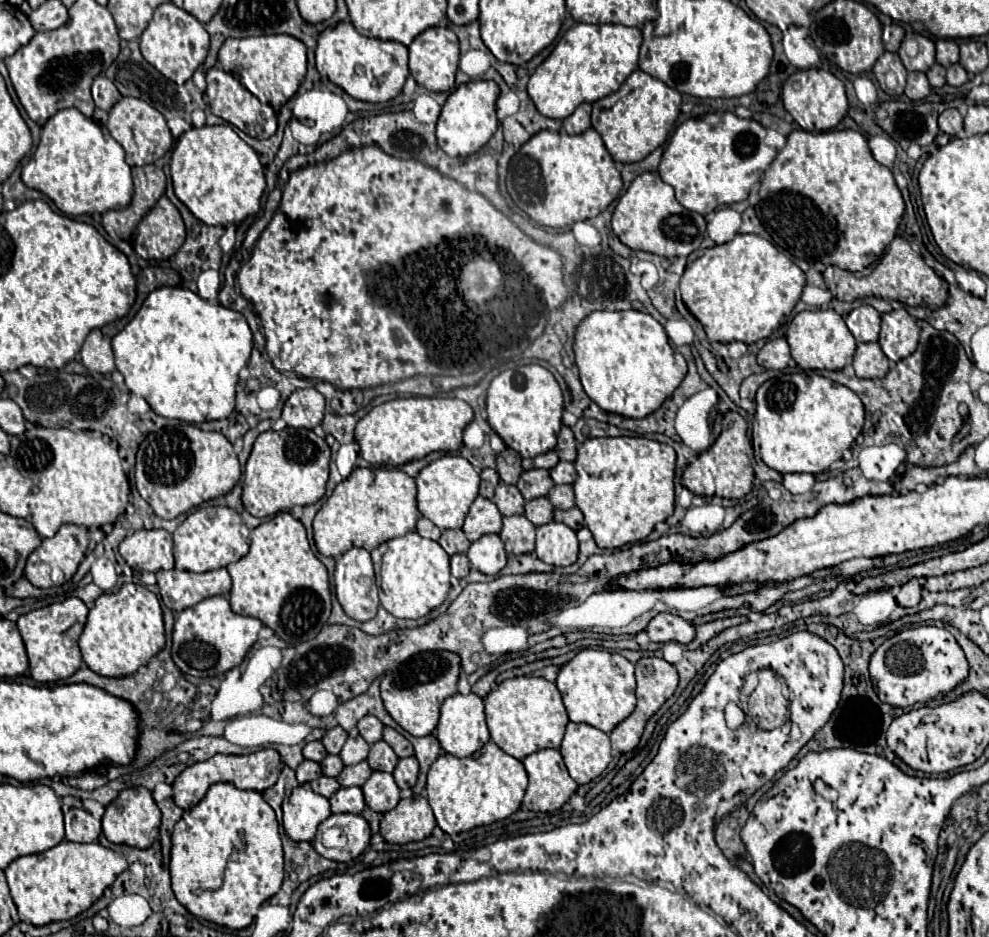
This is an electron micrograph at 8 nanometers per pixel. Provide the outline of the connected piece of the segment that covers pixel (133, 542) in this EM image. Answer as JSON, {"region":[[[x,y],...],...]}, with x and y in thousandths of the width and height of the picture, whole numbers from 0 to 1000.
{"region":[[[138,566],[121,581],[121,593],[135,610],[174,608],[174,570],[168,566]]]}

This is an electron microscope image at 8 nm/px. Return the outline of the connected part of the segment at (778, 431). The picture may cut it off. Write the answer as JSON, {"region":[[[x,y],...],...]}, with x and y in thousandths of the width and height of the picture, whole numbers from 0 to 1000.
{"region":[[[791,399],[775,406],[762,428],[764,440],[759,455],[762,488],[789,506],[833,504],[863,474],[875,450],[874,431],[868,420],[829,399]]]}

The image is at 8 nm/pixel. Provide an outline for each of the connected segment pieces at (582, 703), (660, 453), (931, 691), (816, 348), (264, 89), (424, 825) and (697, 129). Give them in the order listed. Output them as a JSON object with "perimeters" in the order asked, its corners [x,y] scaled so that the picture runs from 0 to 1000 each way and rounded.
{"perimeters":[[[[586,694],[576,707],[572,707],[562,724],[562,732],[568,741],[574,766],[578,771],[590,771],[617,783],[623,773],[635,766],[643,753],[643,726],[641,709],[631,700],[615,694]]],[[[629,465],[629,467],[597,467],[593,472],[588,472],[584,476],[584,489],[582,489],[582,504],[584,504],[584,510],[580,514],[580,525],[582,525],[582,540],[588,544],[590,549],[590,555],[593,555],[593,561],[595,566],[599,568],[603,581],[607,585],[629,585],[633,581],[639,581],[639,578],[647,578],[651,576],[665,557],[671,557],[675,551],[679,551],[681,546],[681,493],[684,493],[684,485],[679,480],[679,476],[675,474],[667,474],[663,470],[655,470],[655,467],[649,467],[649,465]]],[[[928,668],[908,674],[886,692],[880,702],[880,724],[888,745],[904,756],[938,749],[959,741],[979,721],[973,692],[957,670]]],[[[841,329],[835,331],[813,331],[807,333],[795,352],[795,363],[801,374],[801,382],[813,395],[851,395],[861,388],[866,365],[855,350],[855,344]]],[[[291,36],[231,41],[220,55],[220,64],[231,79],[235,79],[263,109],[273,111],[277,117],[283,117],[285,111],[299,100],[309,81],[309,49]]],[[[425,847],[406,852],[402,860],[390,867],[384,875],[384,890],[394,901],[411,901],[429,896],[441,882],[433,854]]],[[[740,120],[698,126],[679,143],[669,164],[665,186],[684,203],[684,213],[694,224],[714,231],[730,218],[756,211],[758,201],[768,192],[785,166],[785,158],[779,158],[772,149],[775,137],[770,132],[746,126]]]]}

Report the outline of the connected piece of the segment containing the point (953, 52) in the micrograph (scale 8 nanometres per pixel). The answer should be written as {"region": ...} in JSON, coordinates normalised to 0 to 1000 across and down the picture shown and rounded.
{"region":[[[946,43],[946,66],[961,73],[971,64],[971,53],[965,43]]]}

